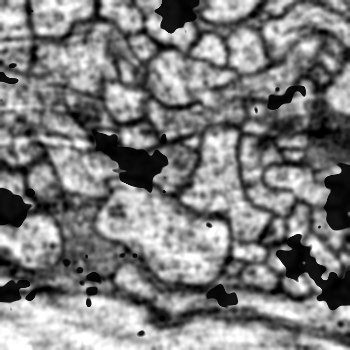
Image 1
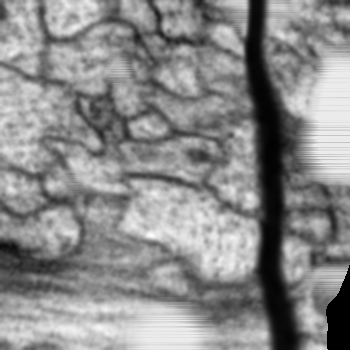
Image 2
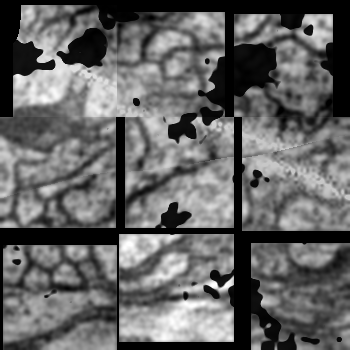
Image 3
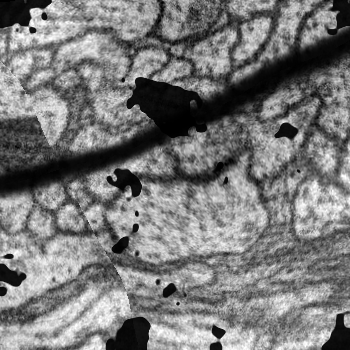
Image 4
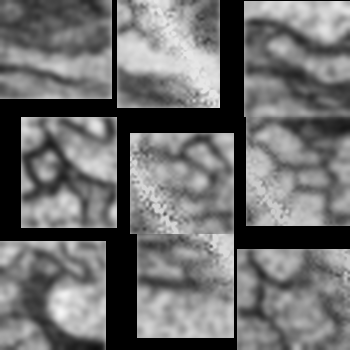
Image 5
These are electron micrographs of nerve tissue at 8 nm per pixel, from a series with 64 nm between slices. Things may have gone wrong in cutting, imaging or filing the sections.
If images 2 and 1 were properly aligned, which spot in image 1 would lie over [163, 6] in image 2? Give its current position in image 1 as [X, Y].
[148, 6]

